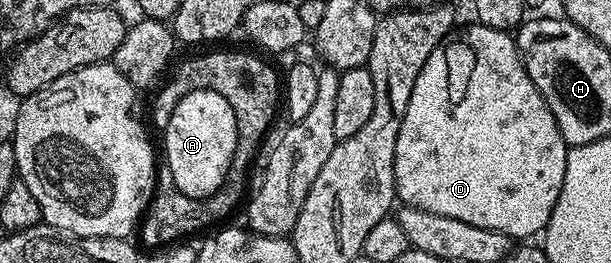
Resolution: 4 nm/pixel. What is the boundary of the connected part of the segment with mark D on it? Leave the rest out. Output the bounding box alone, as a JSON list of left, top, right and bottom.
[394,23,570,239]

